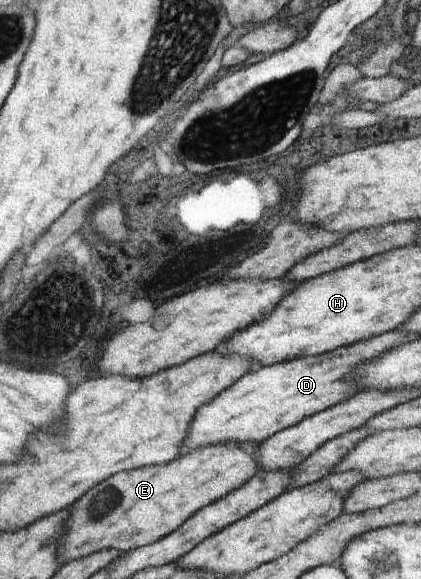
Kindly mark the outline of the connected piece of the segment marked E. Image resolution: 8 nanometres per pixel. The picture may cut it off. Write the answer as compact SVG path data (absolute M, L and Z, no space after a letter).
M208 443L178 456L170 463L122 471L104 479L71 505L72 513L66 519L66 535L58 545L58 555L68 562L110 547L126 553L170 535L196 511L242 487L262 470L262 465L258 463L258 447L260 445L256 443Z

